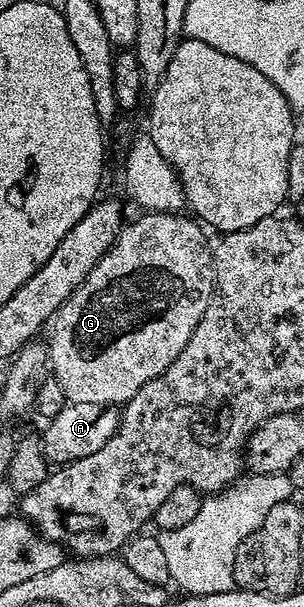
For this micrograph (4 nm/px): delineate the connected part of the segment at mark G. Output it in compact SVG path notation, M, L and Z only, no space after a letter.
M144 211L139 215L143 216L137 217L132 224L131 221L124 223L119 230L119 235L115 238L115 245L99 259L97 266L93 266L89 278L85 278L83 285L61 305L59 311L53 317L53 323L50 325L49 368L50 371L55 371L52 372L53 378L59 383L61 390L72 404L101 404L104 406L126 404L133 398L133 394L137 394L137 390L141 390L141 386L157 379L175 361L177 354L181 354L181 350L185 350L189 338L193 338L193 330L197 330L197 322L201 322L201 318L209 306L211 295L215 293L213 252L209 244L207 248L207 240L203 237L204 229L187 214Z

